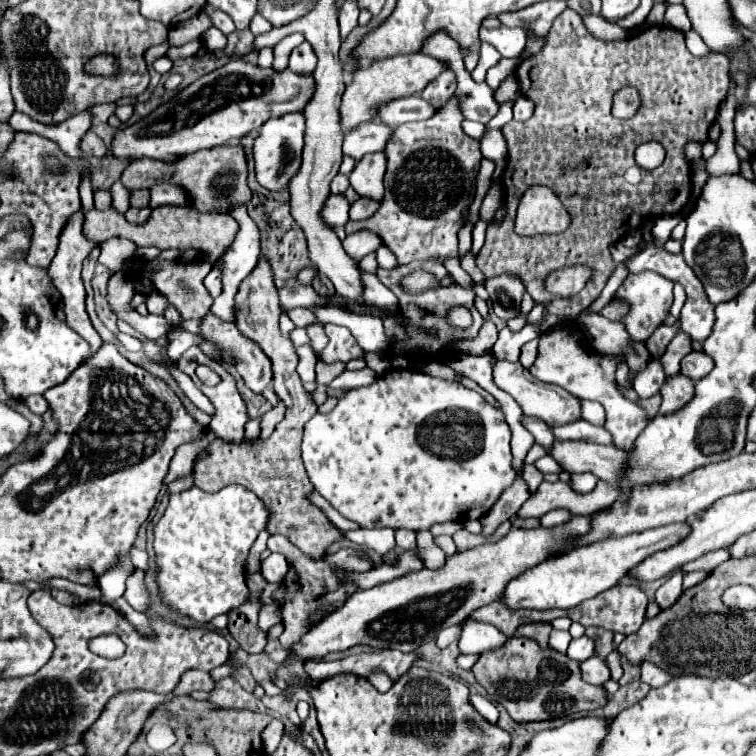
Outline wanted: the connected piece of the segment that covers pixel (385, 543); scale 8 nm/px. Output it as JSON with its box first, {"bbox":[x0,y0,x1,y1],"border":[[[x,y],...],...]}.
{"bbox":[342,528,396,554],"border":[[[378,528],[378,530],[348,530],[348,532],[342,532],[342,534],[352,544],[356,544],[360,548],[376,550],[380,554],[386,554],[386,552],[396,548],[396,542],[392,538],[392,530],[386,530],[386,528]]]}

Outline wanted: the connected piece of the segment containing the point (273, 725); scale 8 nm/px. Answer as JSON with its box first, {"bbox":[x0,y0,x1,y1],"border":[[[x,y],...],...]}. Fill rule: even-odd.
{"bbox":[262,718,284,754],"border":[[[274,718],[262,732],[262,744],[264,744],[264,752],[272,754],[276,750],[276,746],[280,744],[280,738],[284,736],[282,730],[282,722],[278,718]]]}

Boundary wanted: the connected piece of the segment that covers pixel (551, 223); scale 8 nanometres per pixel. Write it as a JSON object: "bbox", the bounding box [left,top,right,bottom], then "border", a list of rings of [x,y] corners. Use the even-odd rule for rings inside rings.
{"bbox":[514,186,570,236],"border":[[[532,186],[520,200],[514,230],[520,236],[552,234],[564,232],[564,228],[568,228],[568,222],[570,216],[554,196],[554,192],[546,186]]]}

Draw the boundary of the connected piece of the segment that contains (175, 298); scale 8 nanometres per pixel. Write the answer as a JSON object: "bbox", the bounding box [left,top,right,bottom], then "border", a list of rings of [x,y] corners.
{"bbox":[148,260,212,322],"border":[[[162,260],[156,266],[160,270],[150,272],[148,278],[154,288],[180,312],[182,322],[208,314],[212,306],[212,298],[204,286],[204,278],[210,272],[208,264]]]}

